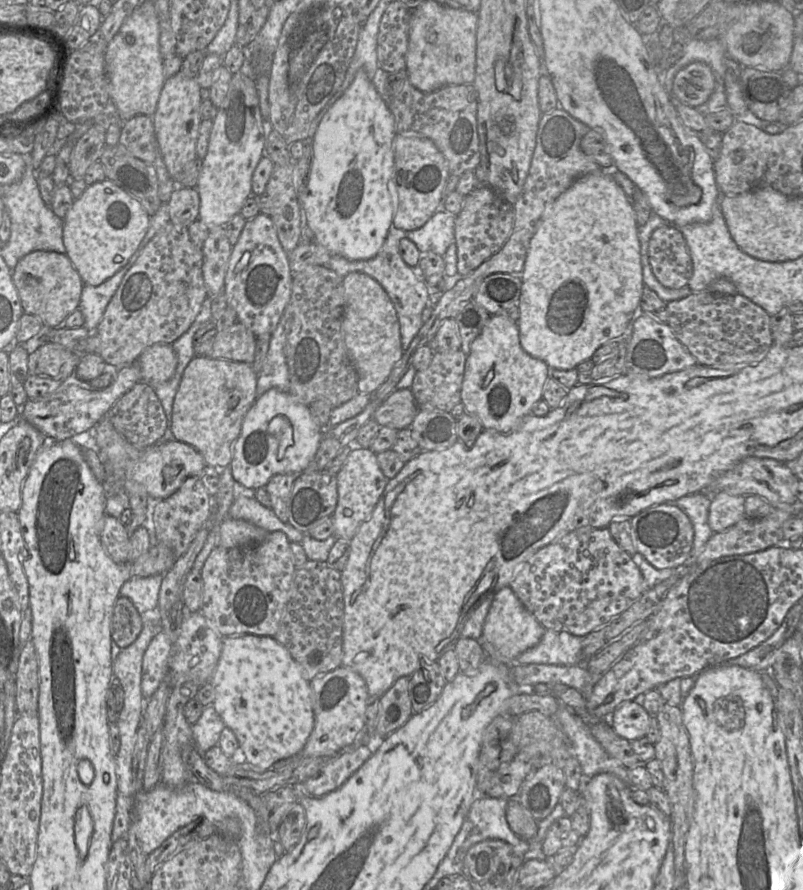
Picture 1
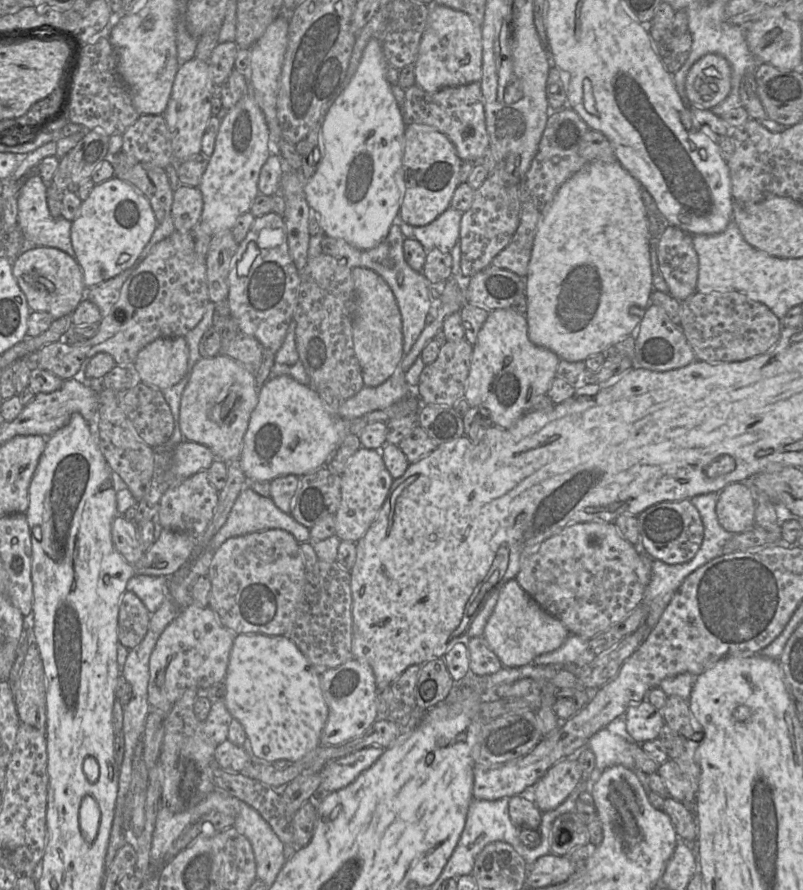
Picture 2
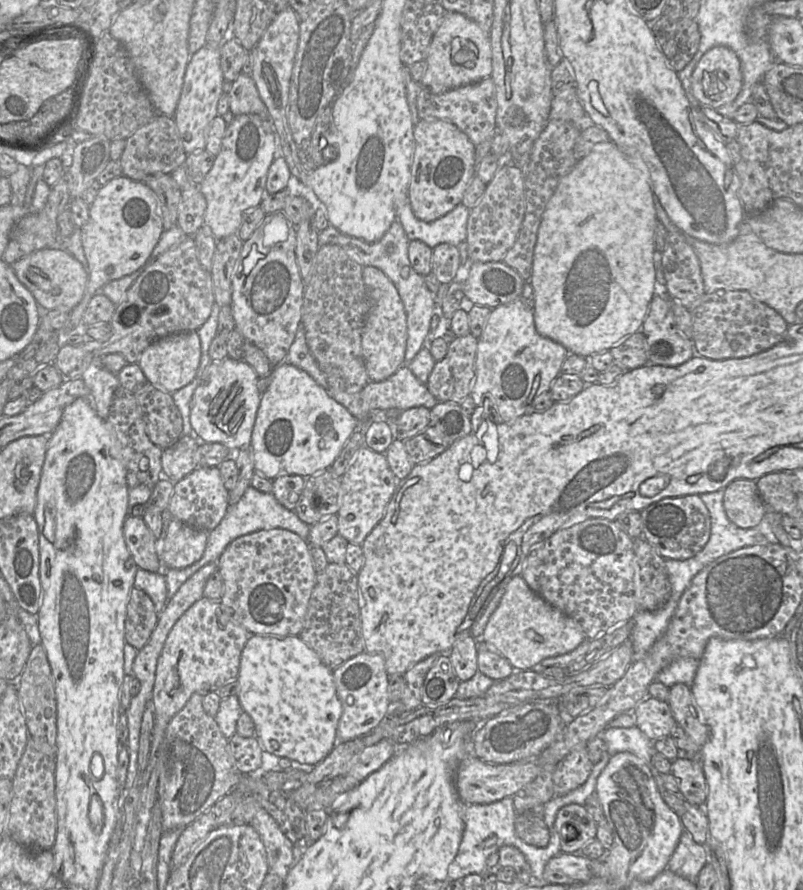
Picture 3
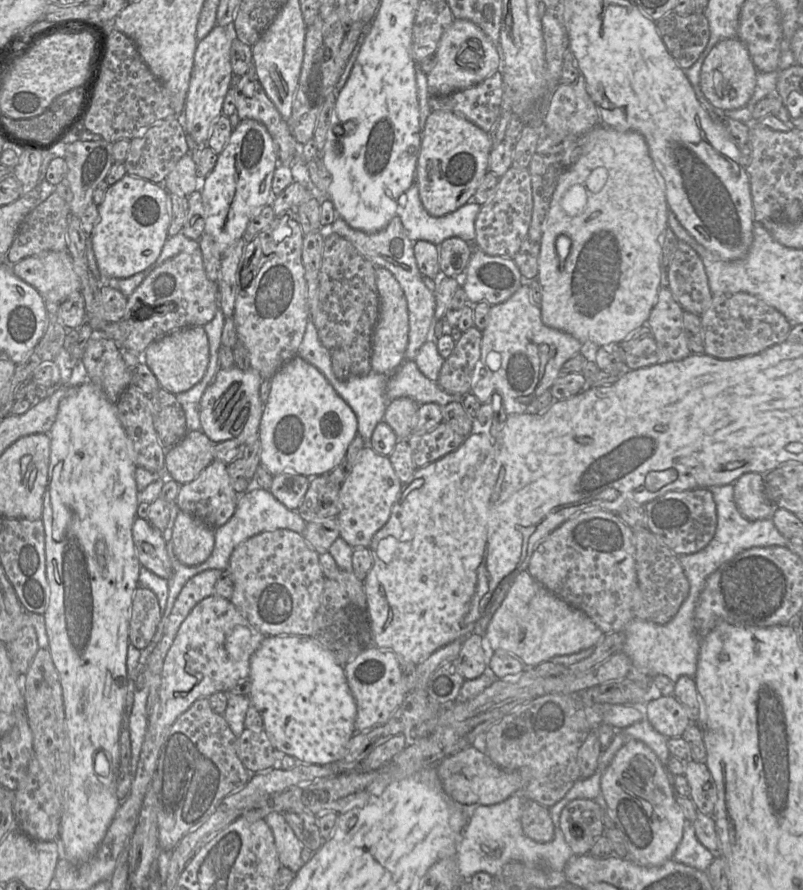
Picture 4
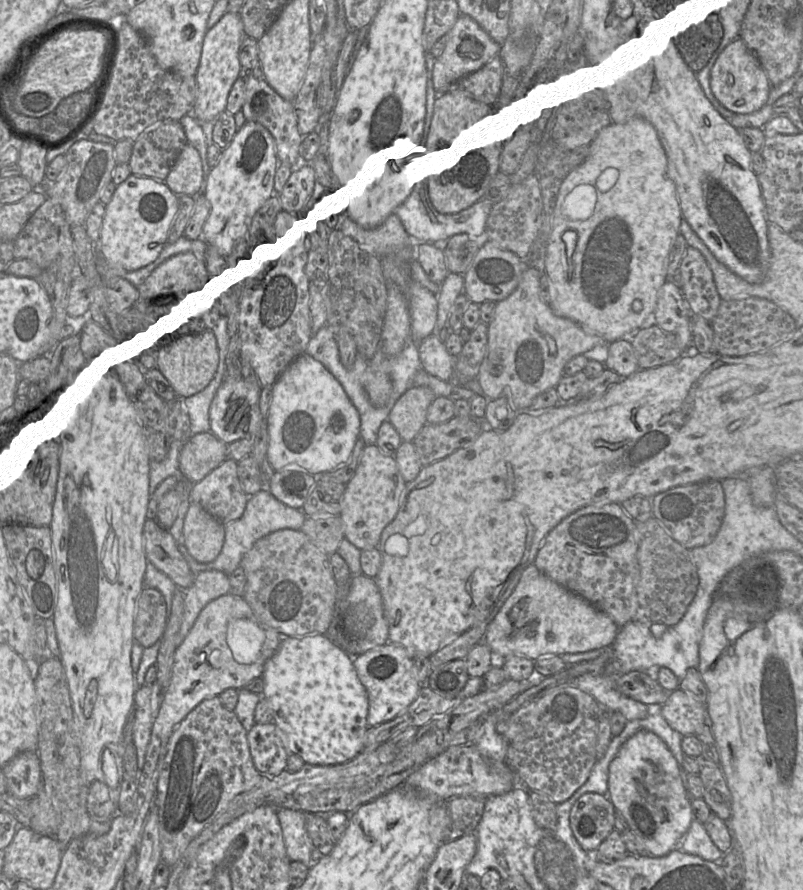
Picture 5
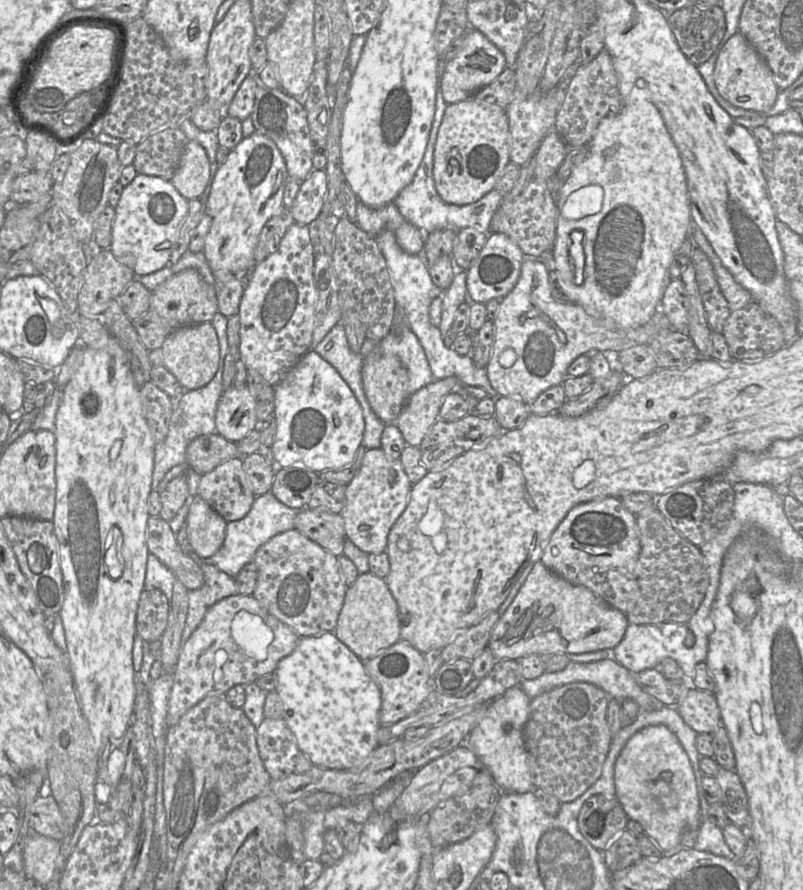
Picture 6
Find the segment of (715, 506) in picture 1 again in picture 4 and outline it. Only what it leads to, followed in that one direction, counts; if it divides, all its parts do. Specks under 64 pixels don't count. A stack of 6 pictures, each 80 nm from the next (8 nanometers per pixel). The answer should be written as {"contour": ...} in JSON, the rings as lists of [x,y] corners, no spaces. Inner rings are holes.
{"contour":[[[749,472],[734,483],[734,501],[739,512],[748,520],[770,518],[774,505],[769,500],[764,483],[764,475]]]}

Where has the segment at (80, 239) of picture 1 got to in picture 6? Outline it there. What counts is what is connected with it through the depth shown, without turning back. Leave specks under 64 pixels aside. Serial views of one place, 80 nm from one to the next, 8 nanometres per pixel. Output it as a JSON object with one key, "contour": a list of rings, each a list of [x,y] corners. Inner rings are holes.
{"contour":[[[137,174],[132,182],[123,188],[114,209],[115,218],[109,250],[115,259],[129,267],[135,276],[151,274],[167,266],[178,238],[179,227],[188,213],[188,200],[176,190],[171,181],[156,176]]]}

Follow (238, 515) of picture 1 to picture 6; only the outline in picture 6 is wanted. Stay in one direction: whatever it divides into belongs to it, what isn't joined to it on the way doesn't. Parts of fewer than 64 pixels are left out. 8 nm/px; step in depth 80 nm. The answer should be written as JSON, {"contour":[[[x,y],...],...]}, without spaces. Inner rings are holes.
{"contour":[[[270,492],[255,496],[249,512],[241,519],[227,522],[225,539],[221,548],[209,558],[200,558],[195,553],[191,557],[199,565],[214,565],[232,577],[253,562],[258,548],[273,536],[294,529],[295,517],[298,510],[290,508],[276,499]]]}

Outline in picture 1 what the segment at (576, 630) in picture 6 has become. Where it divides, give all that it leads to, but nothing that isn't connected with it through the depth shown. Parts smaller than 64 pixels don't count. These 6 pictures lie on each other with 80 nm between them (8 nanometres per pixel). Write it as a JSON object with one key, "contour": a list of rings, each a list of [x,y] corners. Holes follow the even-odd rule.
{"contour":[[[508,585],[494,594],[493,604],[486,617],[479,640],[488,659],[513,664],[522,653],[540,642],[545,630]]]}

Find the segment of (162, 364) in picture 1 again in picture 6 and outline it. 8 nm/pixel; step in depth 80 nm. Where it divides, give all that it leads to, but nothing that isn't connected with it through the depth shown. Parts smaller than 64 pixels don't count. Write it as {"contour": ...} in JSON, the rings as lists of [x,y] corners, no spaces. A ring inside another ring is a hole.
{"contour":[[[211,322],[184,325],[174,329],[160,348],[164,367],[176,377],[186,391],[205,386],[217,372],[220,349],[218,336]]]}

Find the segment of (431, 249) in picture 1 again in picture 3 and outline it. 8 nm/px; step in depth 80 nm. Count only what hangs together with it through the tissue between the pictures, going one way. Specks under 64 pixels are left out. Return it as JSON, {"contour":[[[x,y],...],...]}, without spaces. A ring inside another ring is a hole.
{"contour":[[[407,200],[398,208],[397,219],[409,240],[419,240],[432,249],[442,243],[456,246],[461,264],[453,281],[465,282],[470,265],[466,243],[469,213],[470,209],[460,203],[446,215],[424,222],[415,217]]]}

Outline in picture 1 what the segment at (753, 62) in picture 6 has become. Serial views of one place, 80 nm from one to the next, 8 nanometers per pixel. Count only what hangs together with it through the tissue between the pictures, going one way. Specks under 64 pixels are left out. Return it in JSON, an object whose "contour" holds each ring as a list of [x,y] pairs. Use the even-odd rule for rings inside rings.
{"contour":[[[694,62],[680,70],[673,82],[673,94],[684,104],[697,107],[704,104],[715,89],[711,68],[703,62]]]}

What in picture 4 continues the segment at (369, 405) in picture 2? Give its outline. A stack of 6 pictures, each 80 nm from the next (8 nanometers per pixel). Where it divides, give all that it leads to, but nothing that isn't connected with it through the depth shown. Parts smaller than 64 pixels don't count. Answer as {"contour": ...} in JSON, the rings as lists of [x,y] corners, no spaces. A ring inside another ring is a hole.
{"contour":[[[404,360],[400,367],[390,375],[385,395],[388,401],[409,397],[418,404],[437,403],[444,406],[453,401],[461,401],[463,395],[454,395],[443,390],[436,381],[427,378],[414,360]]]}

